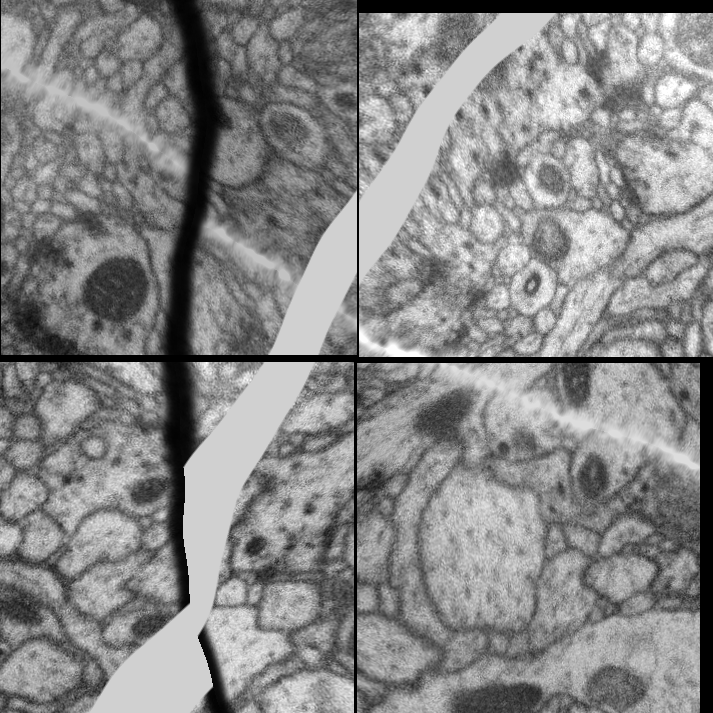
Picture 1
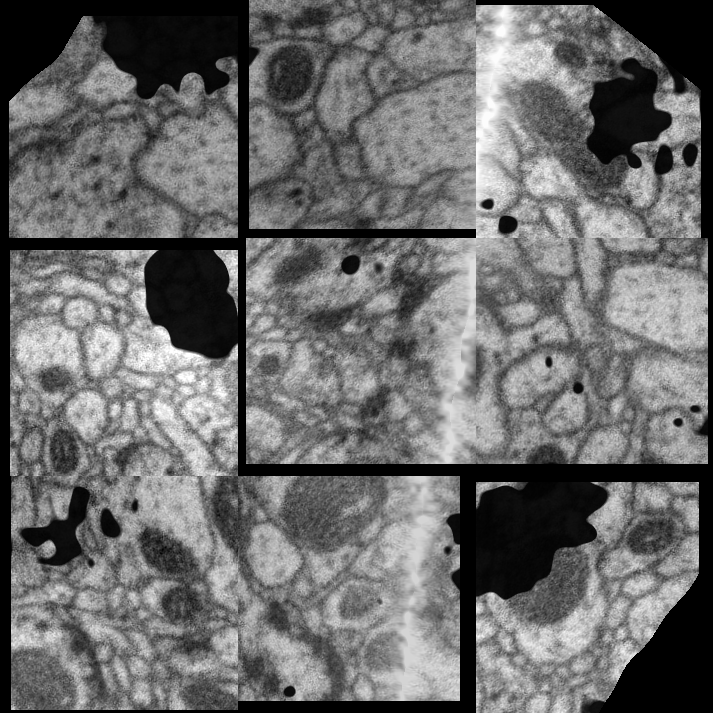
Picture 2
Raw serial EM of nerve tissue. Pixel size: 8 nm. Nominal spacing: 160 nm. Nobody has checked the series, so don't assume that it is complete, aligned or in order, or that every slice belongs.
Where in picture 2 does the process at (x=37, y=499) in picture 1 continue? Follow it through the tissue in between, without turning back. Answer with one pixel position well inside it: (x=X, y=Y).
(x=648, y=536)

